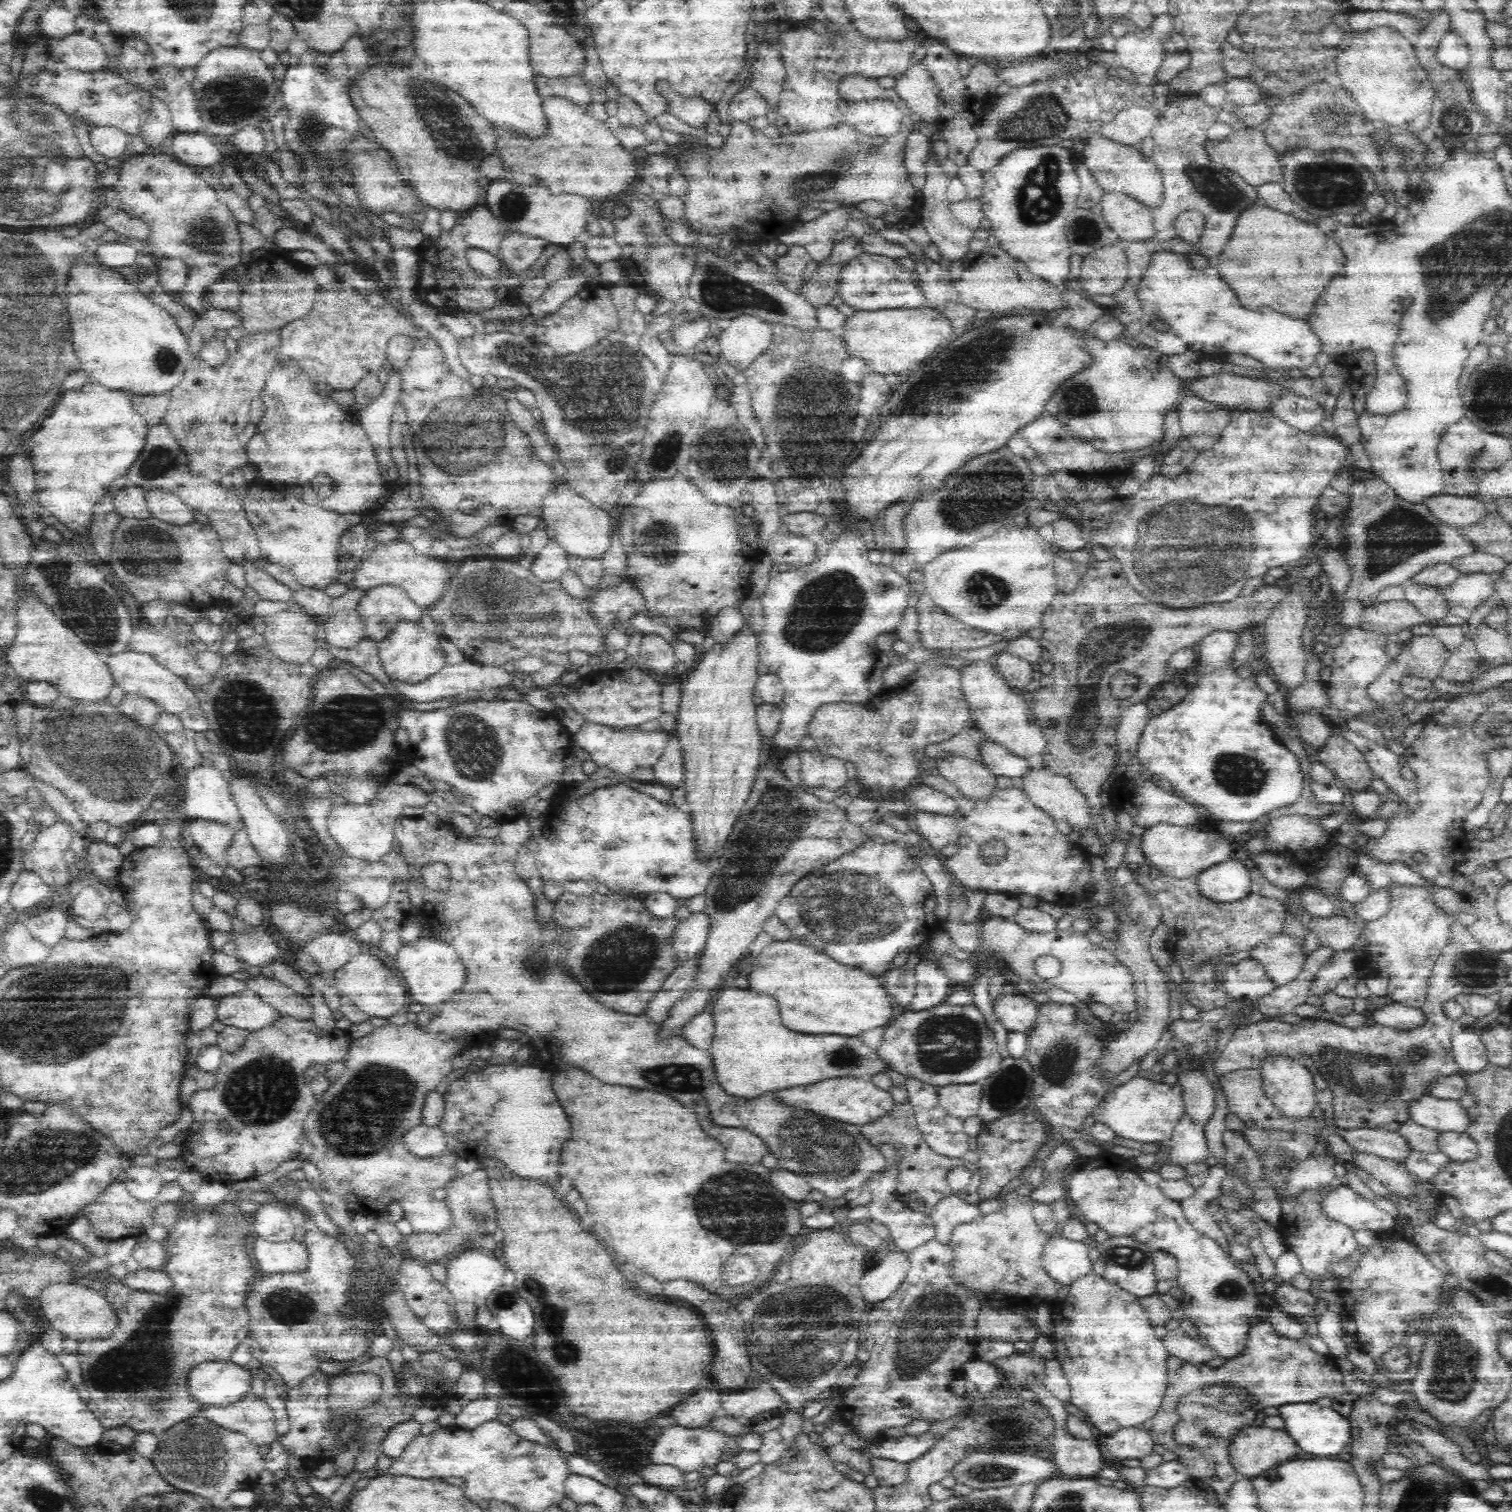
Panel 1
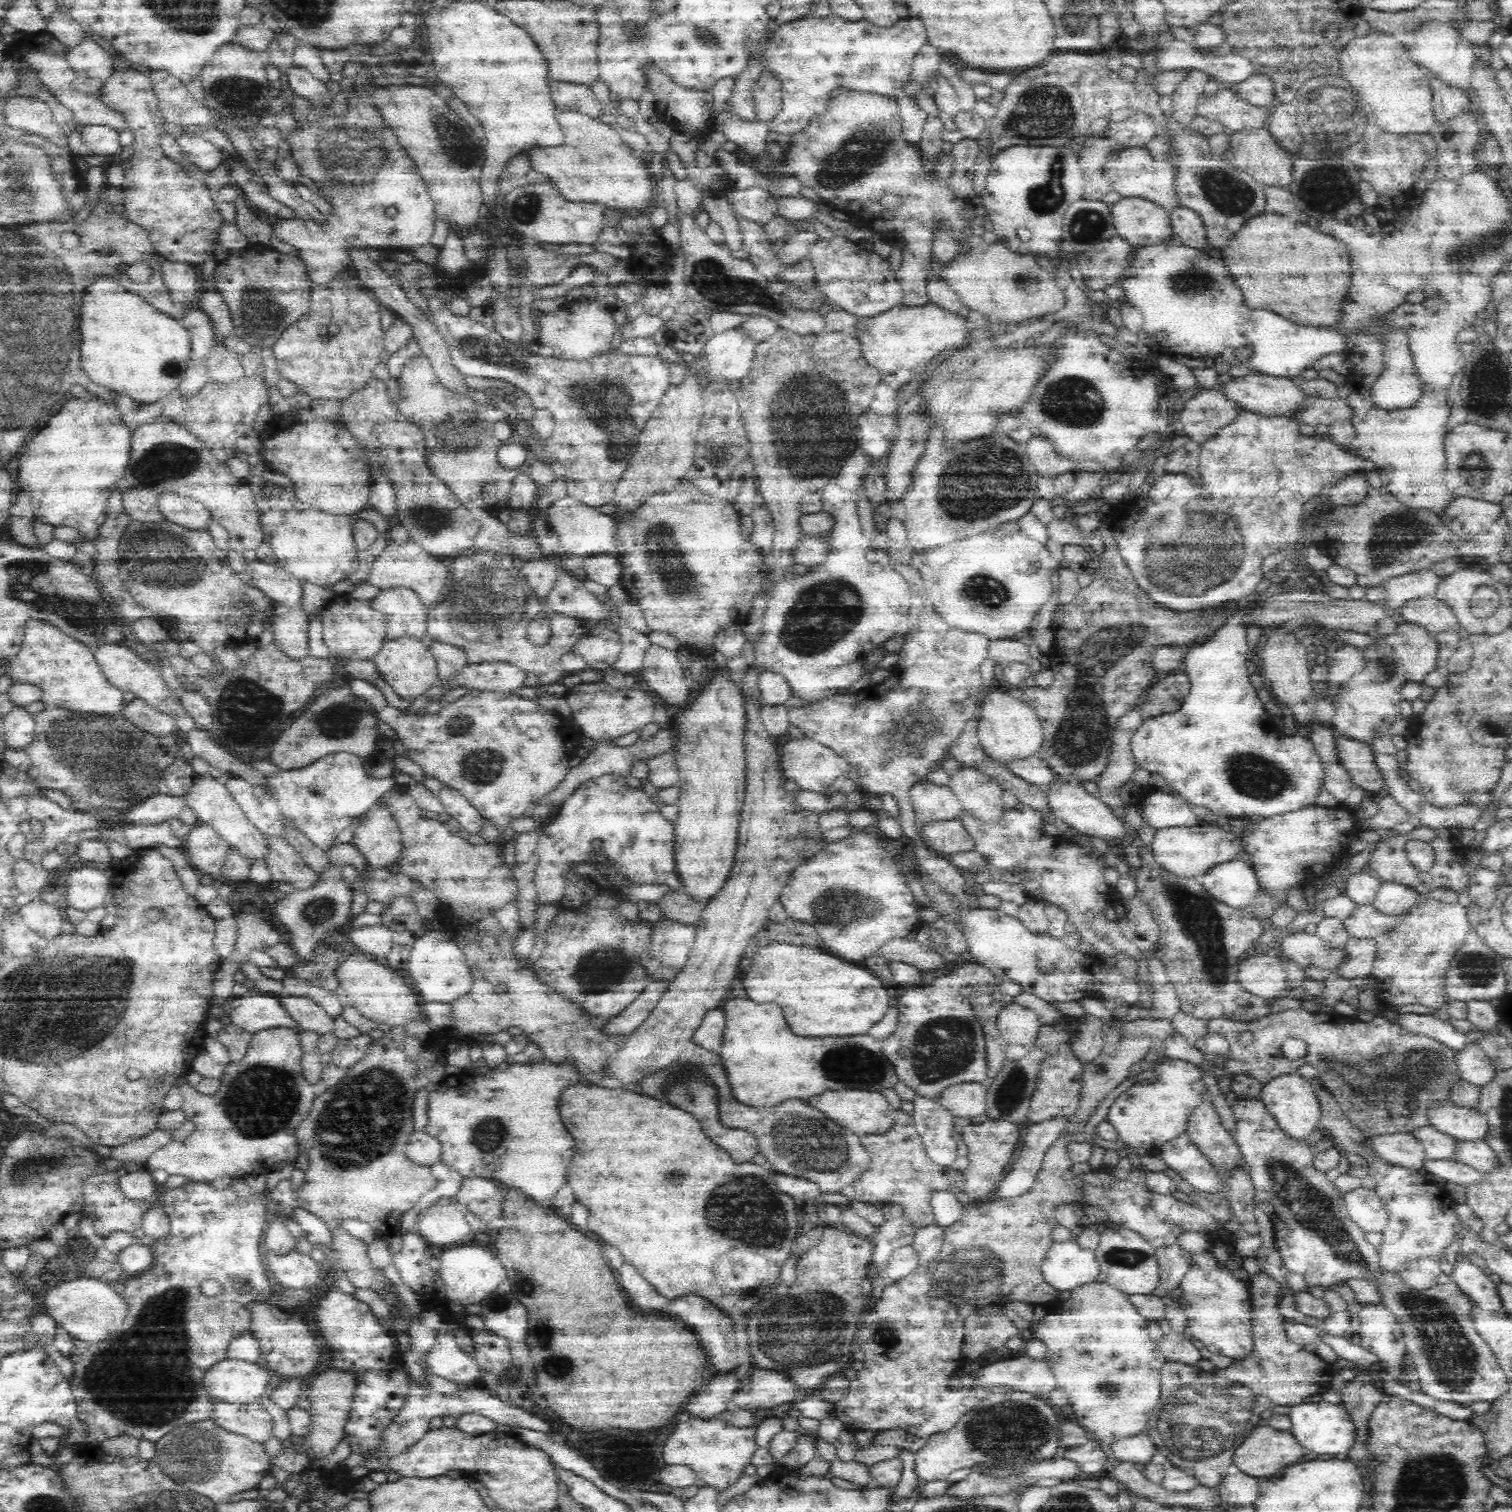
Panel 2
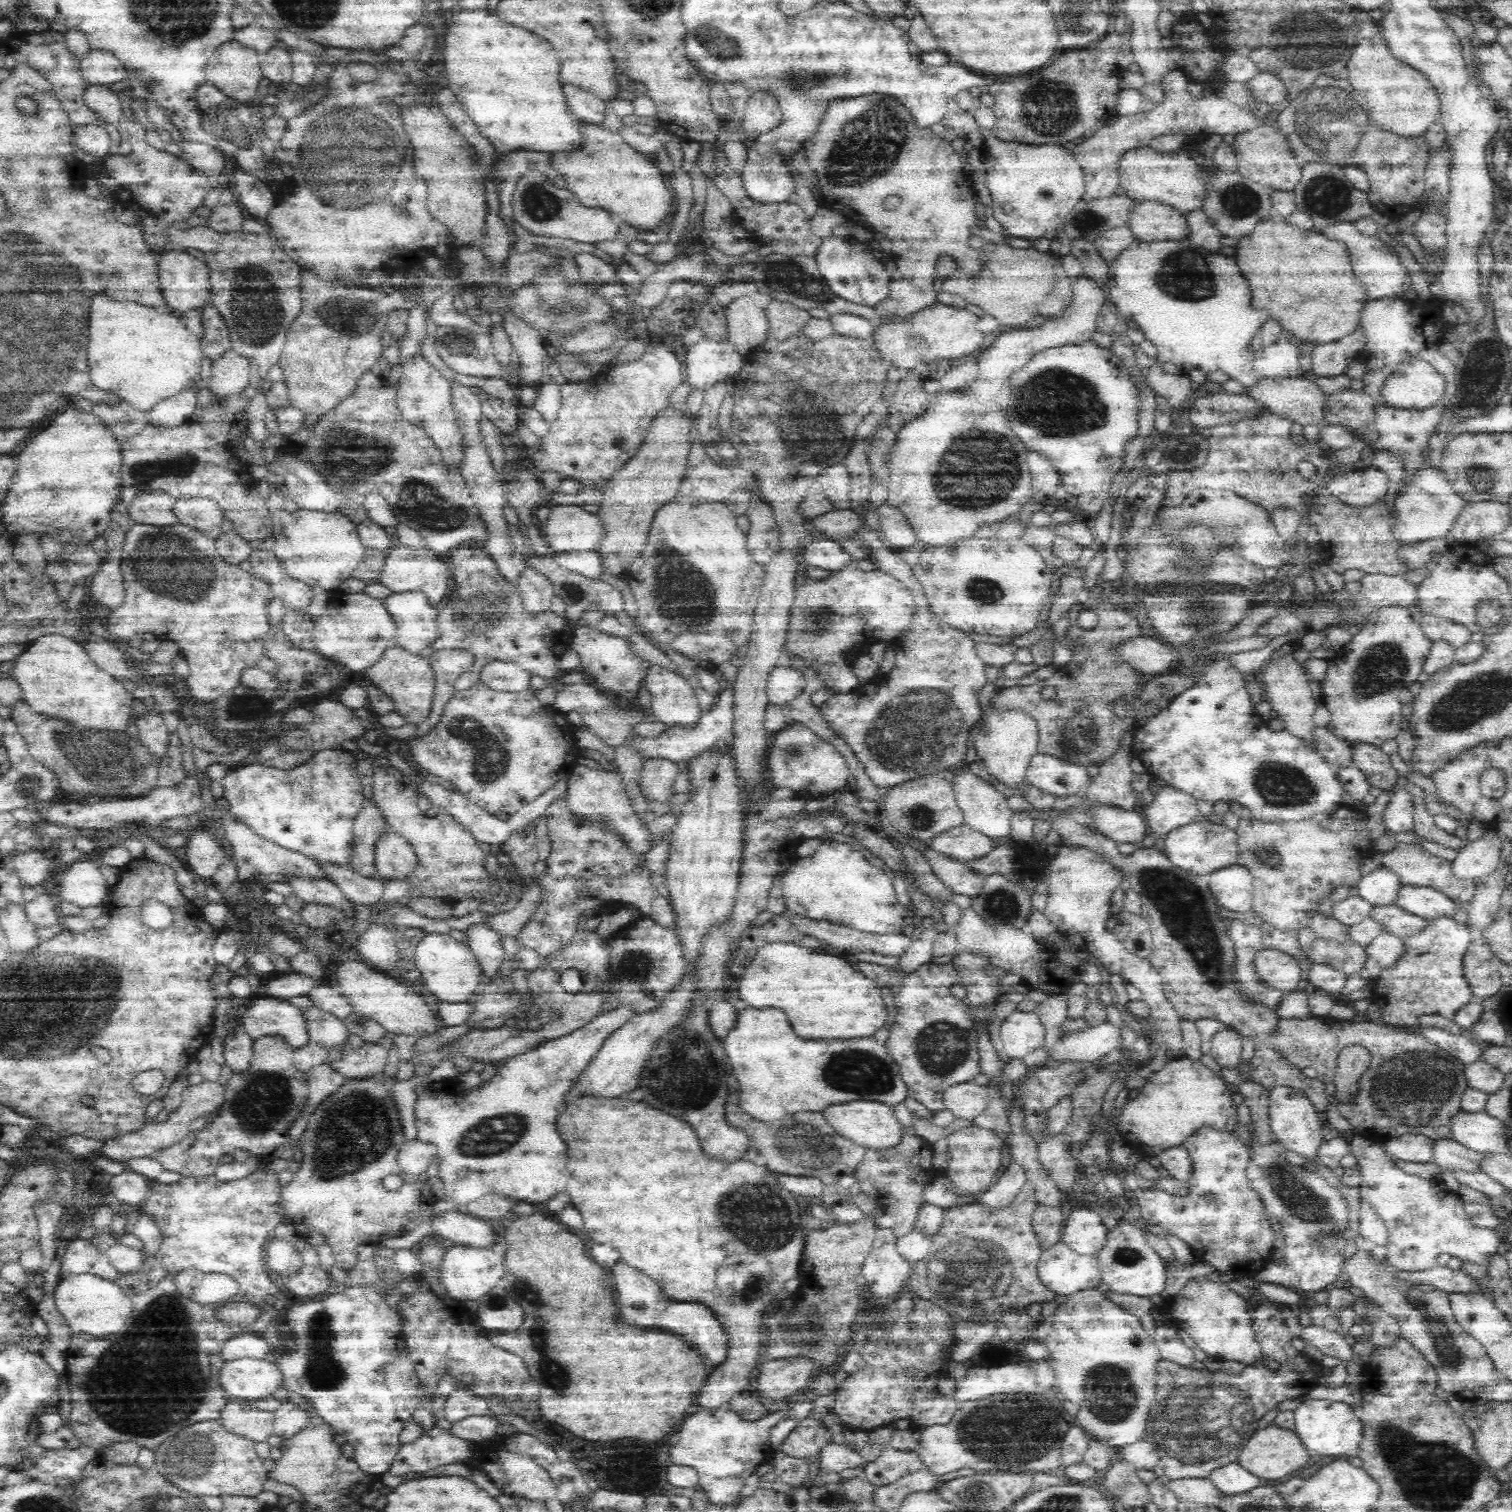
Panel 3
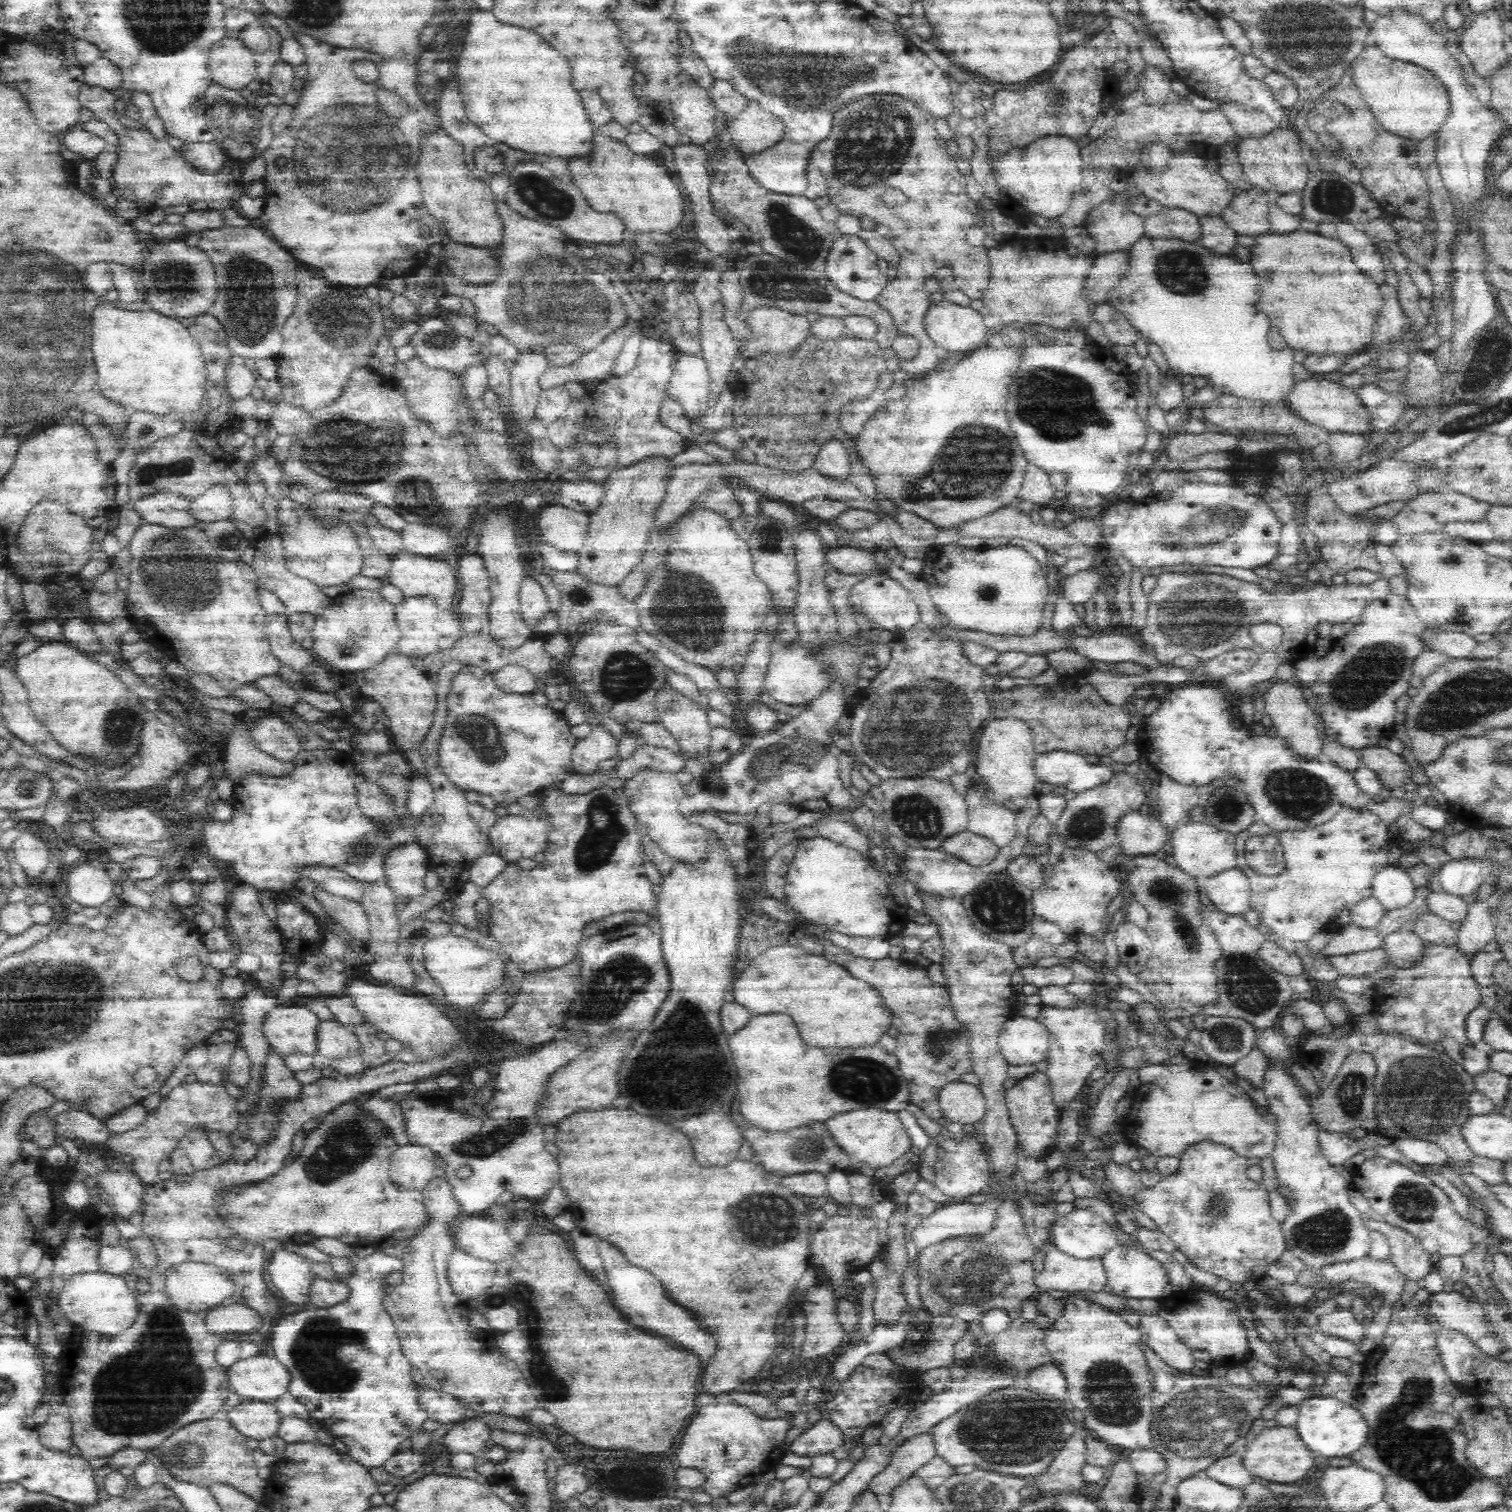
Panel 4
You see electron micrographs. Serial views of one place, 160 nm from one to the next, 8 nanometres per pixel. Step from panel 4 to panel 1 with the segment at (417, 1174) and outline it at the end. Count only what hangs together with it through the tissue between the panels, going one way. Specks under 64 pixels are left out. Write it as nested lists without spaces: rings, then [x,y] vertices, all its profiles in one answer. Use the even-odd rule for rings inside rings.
[[[424,1123],[408,1129],[403,1136],[403,1143],[410,1153],[423,1159],[438,1156],[447,1147],[444,1131],[440,1127],[431,1127]]]

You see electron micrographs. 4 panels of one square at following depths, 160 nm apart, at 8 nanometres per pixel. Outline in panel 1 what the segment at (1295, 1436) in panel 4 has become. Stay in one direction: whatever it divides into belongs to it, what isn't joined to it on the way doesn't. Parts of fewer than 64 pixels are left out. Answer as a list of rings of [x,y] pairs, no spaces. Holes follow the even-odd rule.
[[[1250,1425],[1239,1429],[1231,1438],[1227,1450],[1229,1451],[1229,1459],[1238,1476],[1248,1479],[1268,1475],[1278,1465],[1292,1460],[1300,1452],[1294,1440],[1290,1440],[1290,1436],[1284,1429],[1273,1429],[1264,1425],[1262,1427]]]

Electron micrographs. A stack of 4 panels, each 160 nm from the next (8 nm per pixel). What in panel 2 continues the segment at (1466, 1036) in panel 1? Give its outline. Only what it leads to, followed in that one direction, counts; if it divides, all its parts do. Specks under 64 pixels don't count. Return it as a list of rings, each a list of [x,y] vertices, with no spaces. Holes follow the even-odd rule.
[[[1468,1042],[1464,1050],[1456,1052],[1456,1065],[1461,1079],[1476,1086],[1491,1081],[1496,1072],[1492,1062],[1476,1042]]]

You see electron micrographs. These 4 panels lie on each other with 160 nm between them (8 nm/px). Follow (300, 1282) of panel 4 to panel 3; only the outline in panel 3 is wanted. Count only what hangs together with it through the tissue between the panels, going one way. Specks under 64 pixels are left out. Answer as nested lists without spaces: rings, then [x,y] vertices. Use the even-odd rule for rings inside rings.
[[[271,1237],[267,1243],[264,1257],[269,1272],[287,1275],[299,1269],[302,1264],[299,1245],[276,1237]]]

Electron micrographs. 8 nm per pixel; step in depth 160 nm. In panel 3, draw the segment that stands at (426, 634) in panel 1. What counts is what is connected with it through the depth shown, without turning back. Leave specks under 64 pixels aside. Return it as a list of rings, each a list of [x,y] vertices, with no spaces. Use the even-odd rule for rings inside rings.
[[[394,645],[384,651],[376,664],[362,672],[366,679],[370,679],[381,692],[392,698],[394,710],[404,717],[406,724],[418,725],[428,718],[433,702],[435,676],[430,661],[422,658],[420,653],[411,653],[400,645]]]

